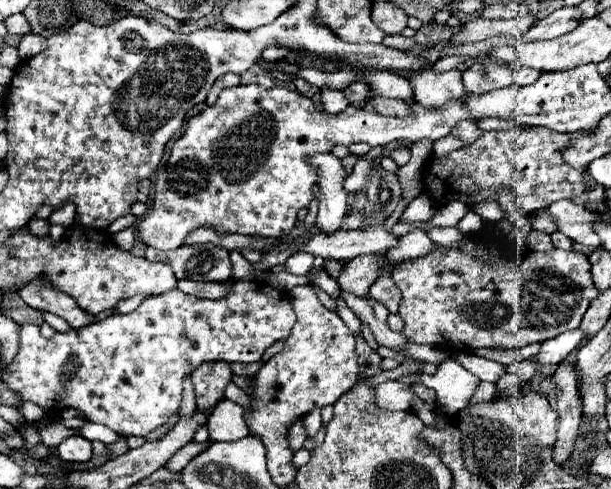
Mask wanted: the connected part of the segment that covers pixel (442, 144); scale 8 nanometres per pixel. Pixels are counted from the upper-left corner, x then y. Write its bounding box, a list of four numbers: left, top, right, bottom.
[434,135,464,155]

